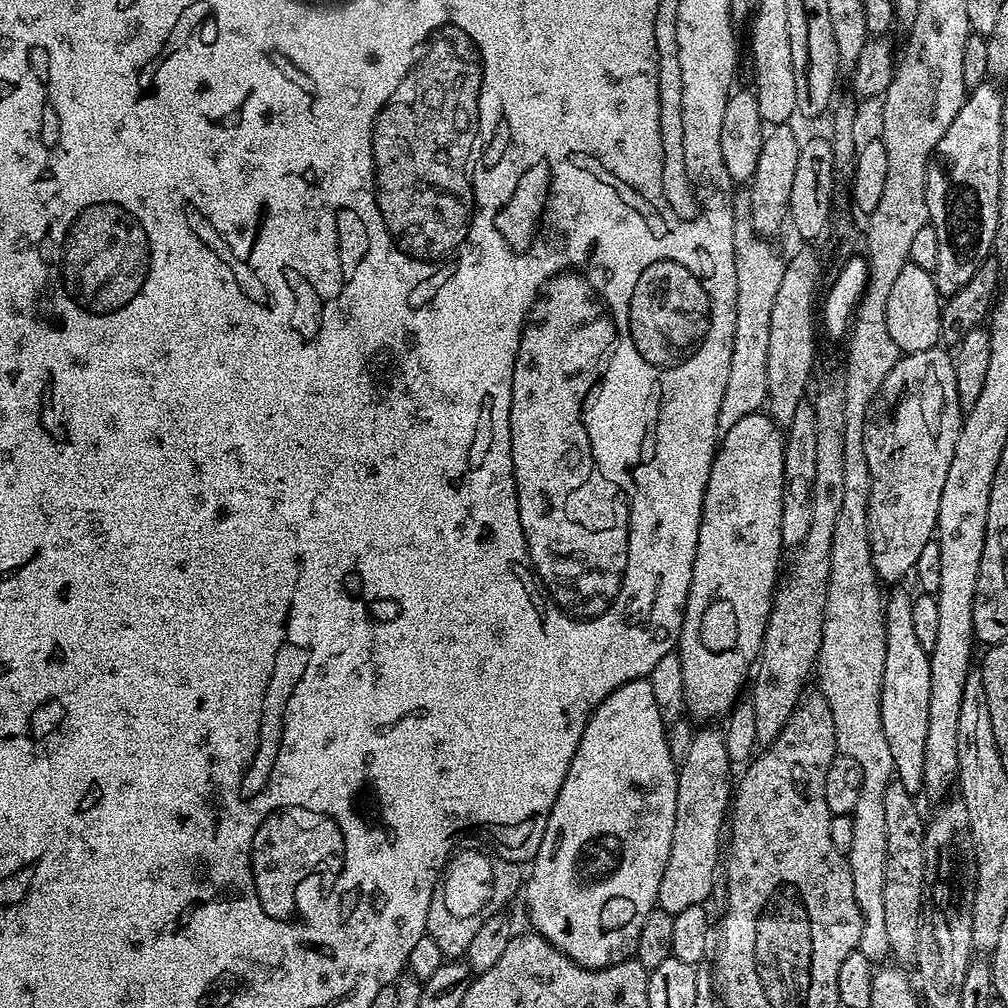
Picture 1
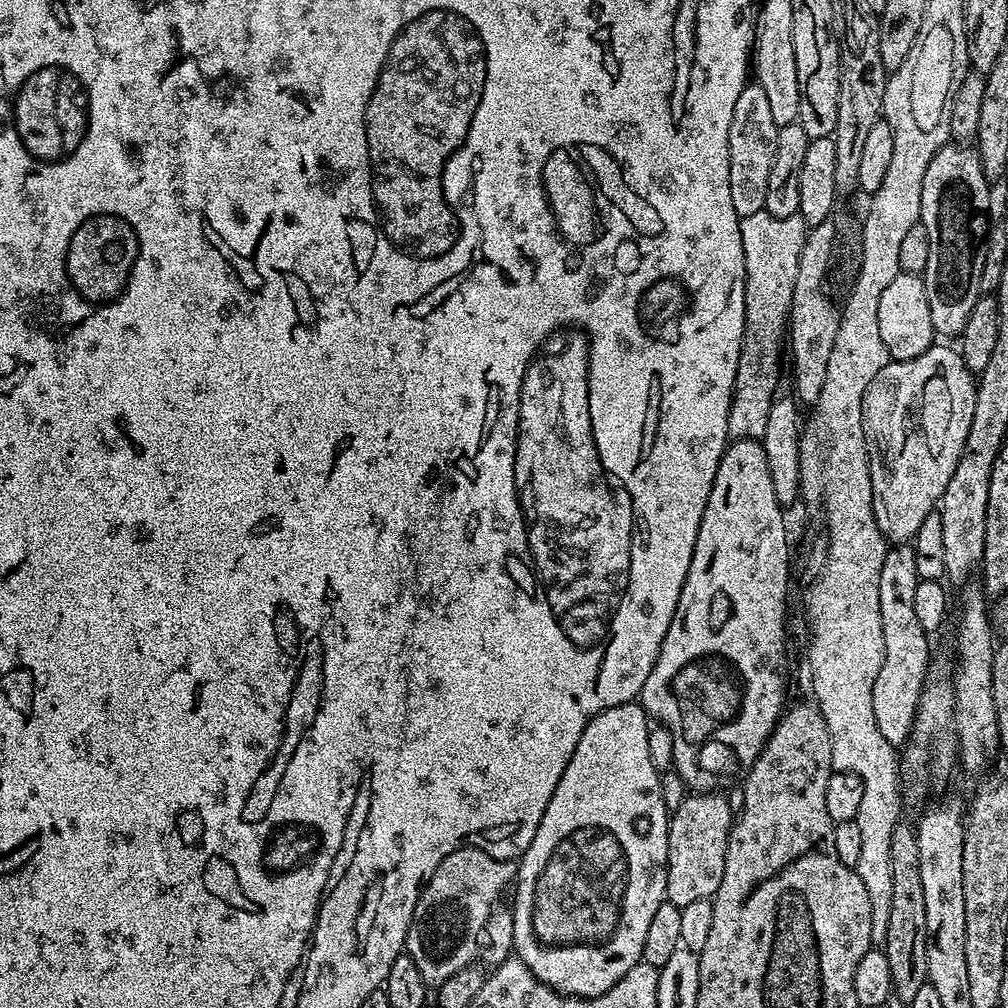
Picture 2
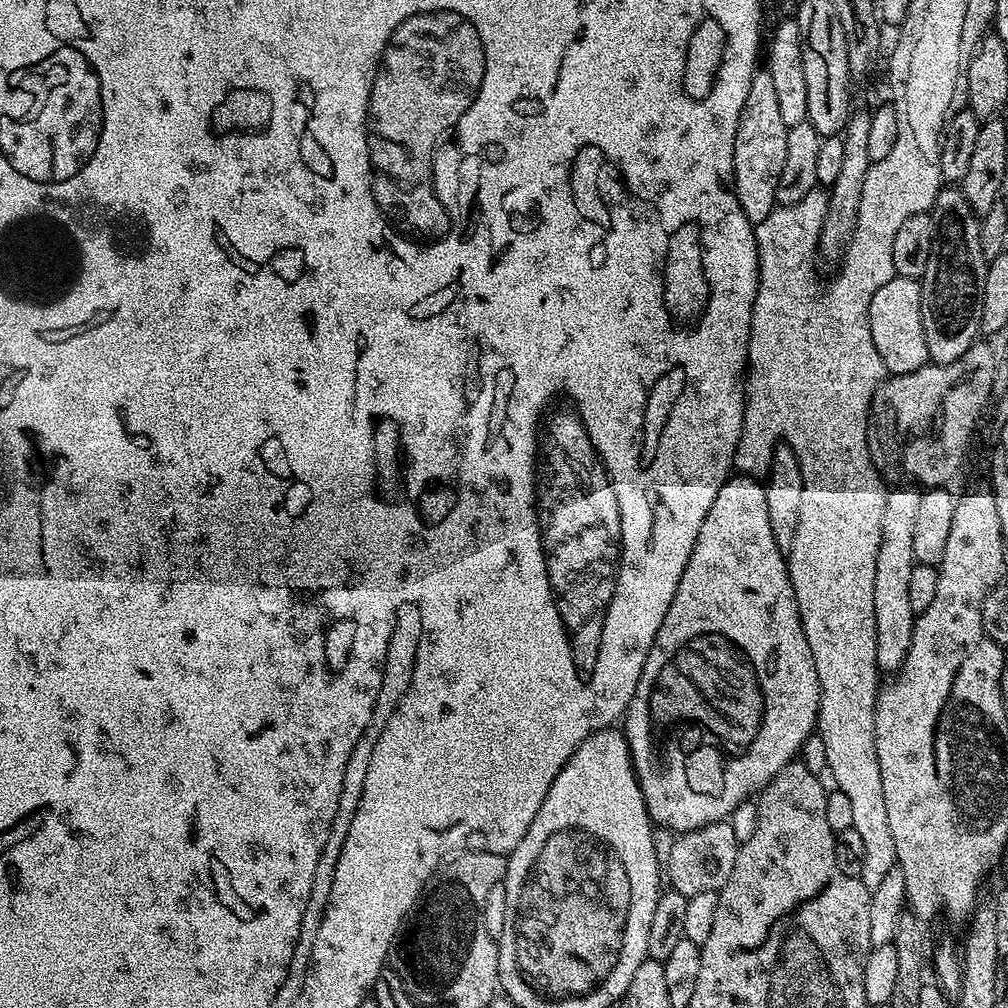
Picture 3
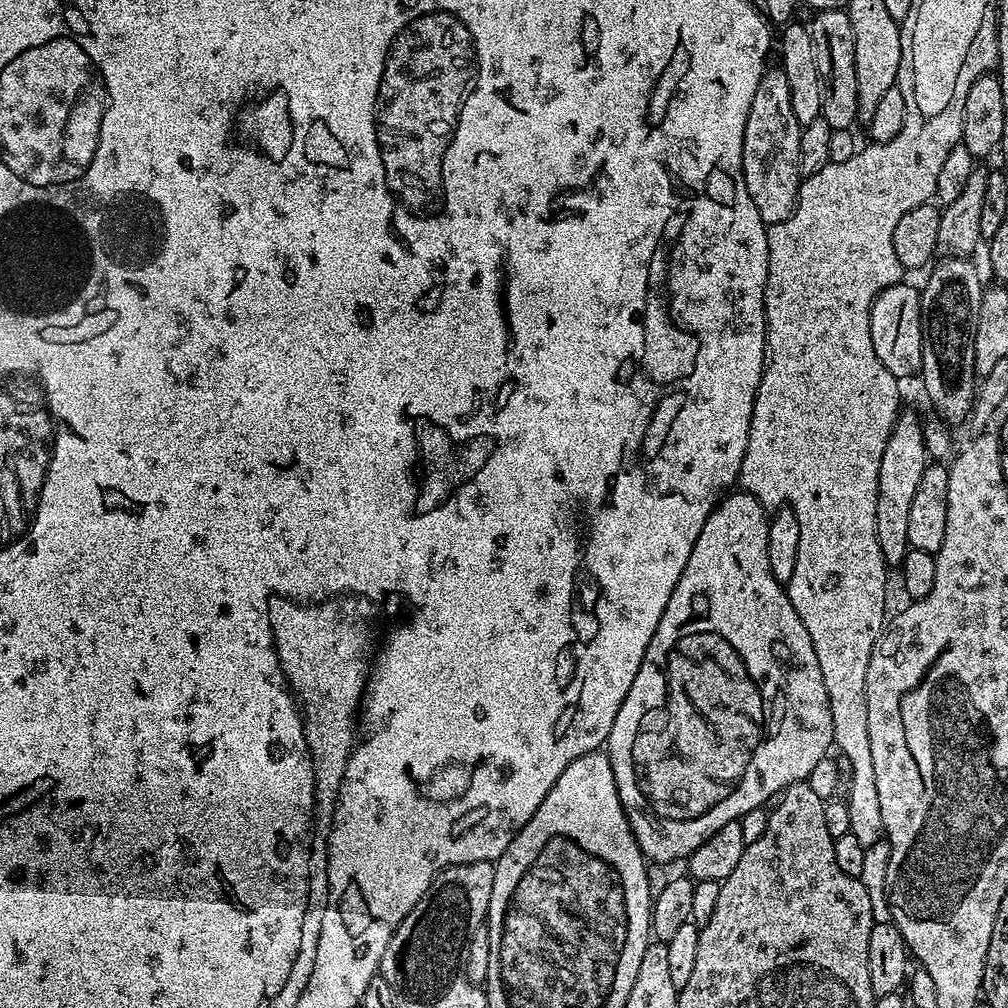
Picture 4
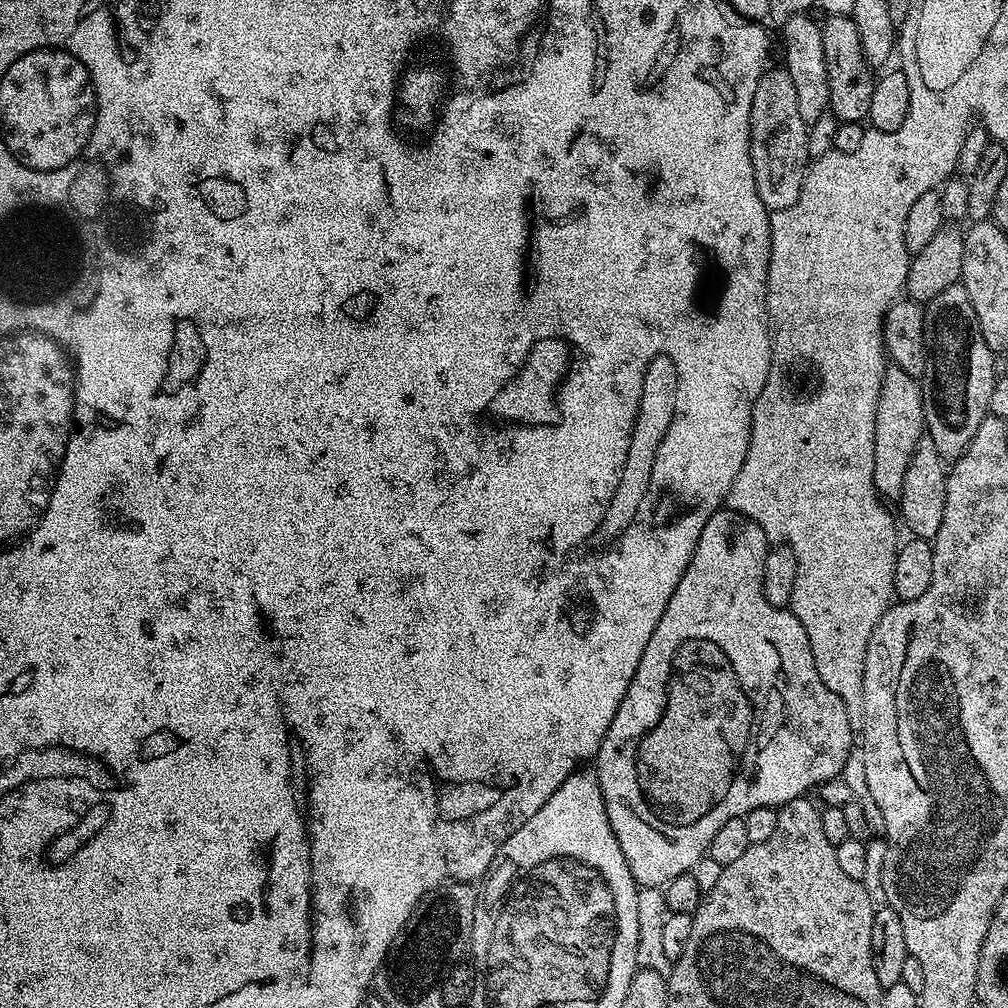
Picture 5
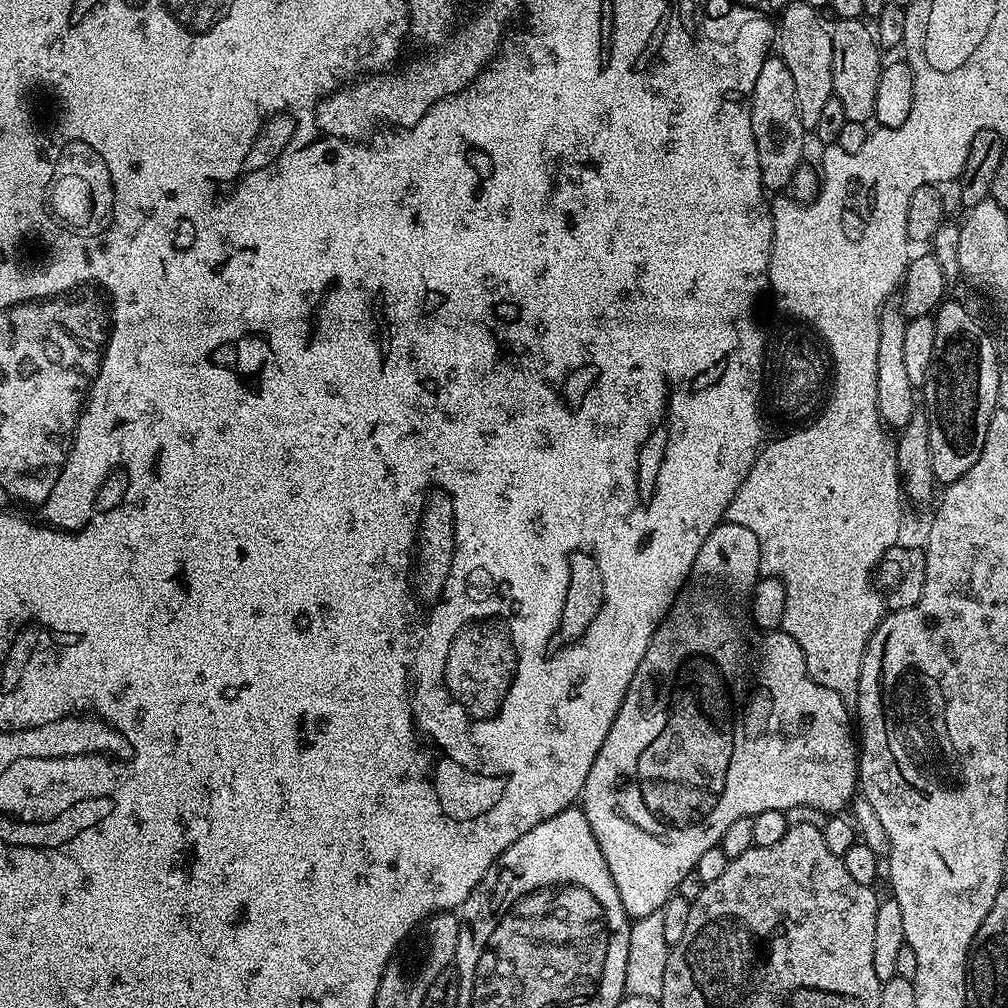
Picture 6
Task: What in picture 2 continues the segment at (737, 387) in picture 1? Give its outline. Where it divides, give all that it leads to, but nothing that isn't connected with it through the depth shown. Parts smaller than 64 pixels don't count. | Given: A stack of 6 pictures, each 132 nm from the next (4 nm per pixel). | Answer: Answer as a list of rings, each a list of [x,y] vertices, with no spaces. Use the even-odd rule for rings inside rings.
[[[767,214],[741,217],[742,254],[746,258],[746,286],[744,287],[744,304],[748,307],[746,346],[742,359],[738,362],[740,385],[735,391],[737,398],[733,415],[737,426],[738,438],[741,440],[759,440],[766,430],[766,414],[770,414],[770,406],[777,391],[776,383],[780,380],[780,351],[786,348],[788,331],[788,311],[794,294],[794,278],[798,274],[798,258],[804,245],[806,225],[799,215],[790,218],[774,218]]]

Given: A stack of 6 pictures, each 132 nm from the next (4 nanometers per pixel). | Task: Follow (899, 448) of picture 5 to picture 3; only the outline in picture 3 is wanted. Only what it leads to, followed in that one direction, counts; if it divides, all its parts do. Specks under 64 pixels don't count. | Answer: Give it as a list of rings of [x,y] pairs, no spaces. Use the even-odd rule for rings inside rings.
[[[892,488],[888,493],[886,514],[882,514],[882,542],[878,563],[874,565],[874,630],[876,631],[876,667],[881,673],[899,672],[912,645],[917,613],[910,608],[910,574],[916,567],[914,525],[921,489]]]

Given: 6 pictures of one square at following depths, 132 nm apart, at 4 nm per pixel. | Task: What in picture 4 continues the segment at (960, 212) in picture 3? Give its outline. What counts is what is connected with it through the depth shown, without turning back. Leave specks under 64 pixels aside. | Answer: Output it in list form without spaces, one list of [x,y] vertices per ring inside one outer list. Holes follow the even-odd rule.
[[[953,256],[941,261],[940,265],[937,263],[927,273],[928,281],[920,288],[922,310],[920,372],[922,377],[924,376],[928,400],[941,416],[937,417],[949,425],[964,424],[972,415],[973,401],[977,396],[978,373],[974,362],[974,334],[985,285],[980,284],[980,272],[971,264],[973,262],[971,259]]]

